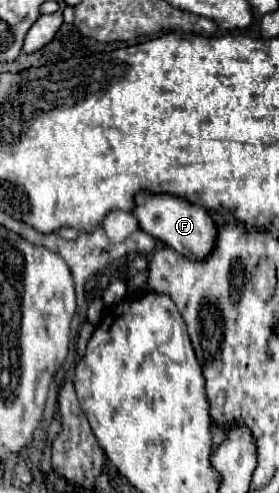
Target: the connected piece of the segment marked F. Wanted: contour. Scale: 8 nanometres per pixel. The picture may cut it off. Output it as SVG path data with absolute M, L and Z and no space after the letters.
M140 192L136 196L136 208L134 208L132 214L138 218L144 232L152 234L154 238L158 238L160 242L164 242L166 246L174 248L178 254L182 254L190 260L206 258L216 244L218 230L216 230L212 216L202 206L190 204L182 198L176 198L176 196L170 196L170 194Z

